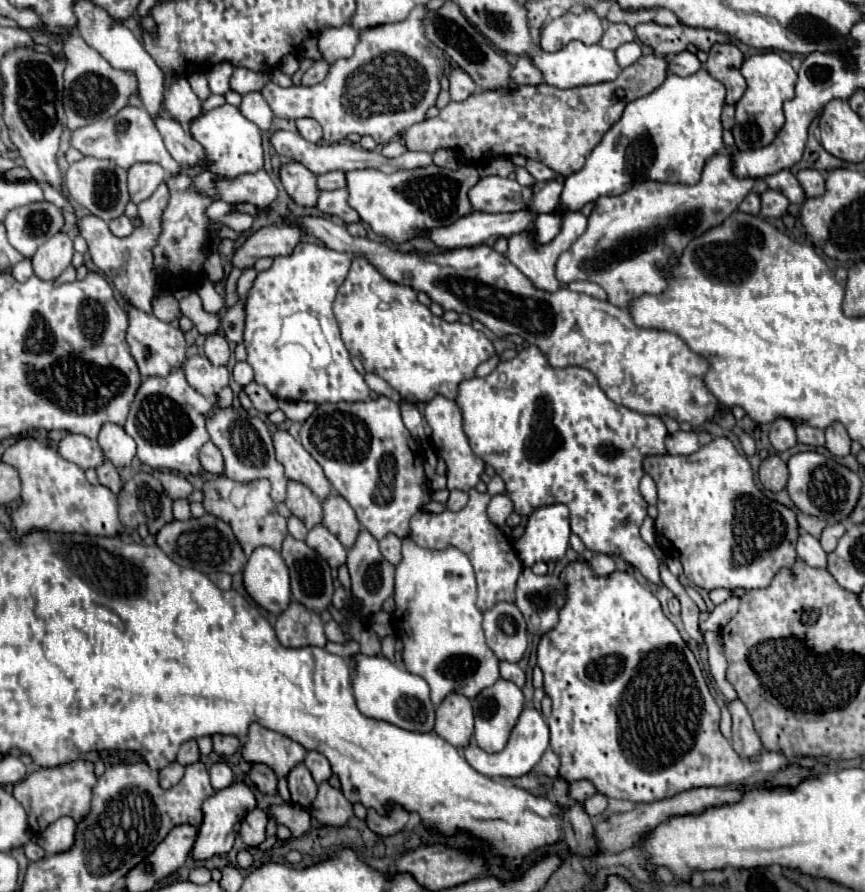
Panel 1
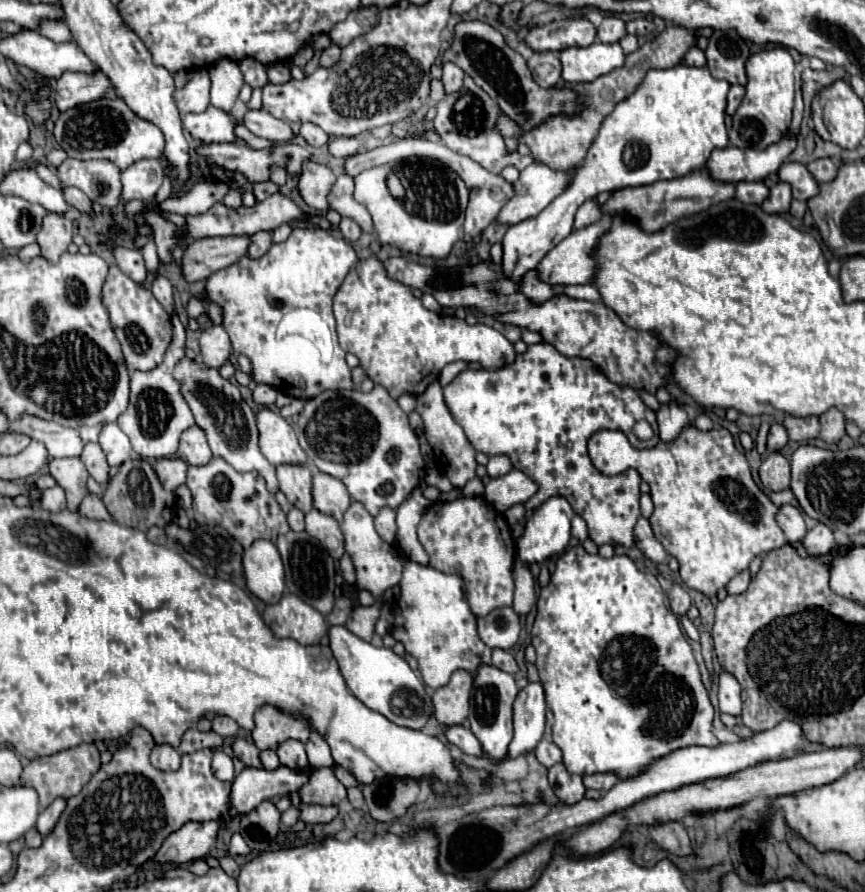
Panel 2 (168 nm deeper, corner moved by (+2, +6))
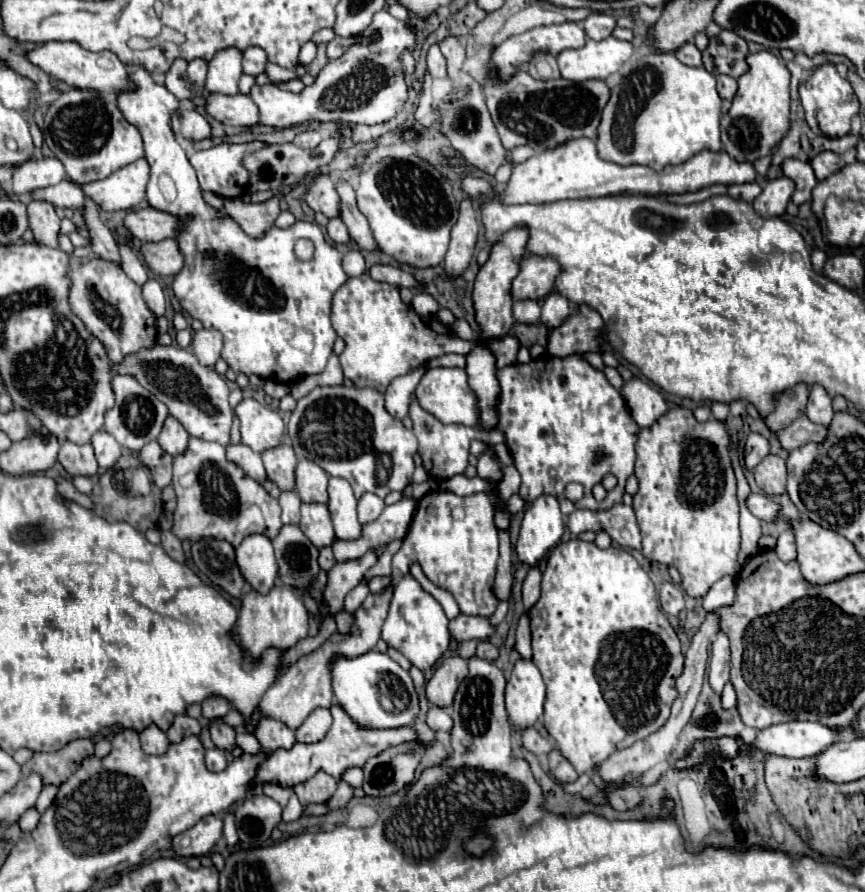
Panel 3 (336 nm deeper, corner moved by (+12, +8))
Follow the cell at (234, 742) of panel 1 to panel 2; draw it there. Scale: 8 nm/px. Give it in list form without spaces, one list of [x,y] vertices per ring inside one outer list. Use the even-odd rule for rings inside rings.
[[[216,716],[212,720],[212,730],[218,732],[220,736],[224,736],[224,738],[232,738],[232,736],[238,734],[238,724],[228,716]]]

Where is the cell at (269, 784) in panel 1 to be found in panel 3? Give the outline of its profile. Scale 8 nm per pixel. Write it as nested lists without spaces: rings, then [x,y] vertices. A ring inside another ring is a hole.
[[[212,720],[210,722],[210,734],[212,734],[212,742],[220,750],[232,752],[236,748],[236,732],[234,732],[234,728],[226,726],[222,720]]]

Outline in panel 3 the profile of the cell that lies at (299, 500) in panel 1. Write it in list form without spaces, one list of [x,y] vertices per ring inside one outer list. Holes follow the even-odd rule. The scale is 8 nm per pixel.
[[[282,444],[280,448],[272,448],[268,452],[262,452],[262,462],[268,472],[268,478],[280,488],[280,492],[292,492],[296,486],[296,454],[292,446]]]

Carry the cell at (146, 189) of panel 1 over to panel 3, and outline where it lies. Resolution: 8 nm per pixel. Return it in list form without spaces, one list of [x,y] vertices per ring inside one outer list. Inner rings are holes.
[[[140,158],[124,168],[112,172],[104,180],[82,184],[86,196],[90,196],[102,210],[130,210],[146,198],[146,184],[150,178],[150,166],[146,158]]]

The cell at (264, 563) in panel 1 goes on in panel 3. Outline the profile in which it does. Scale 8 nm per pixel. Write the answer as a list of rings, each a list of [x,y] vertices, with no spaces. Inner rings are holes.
[[[252,534],[242,540],[236,548],[236,564],[244,576],[244,580],[260,594],[268,594],[274,586],[278,568],[274,560],[274,548],[270,538]]]

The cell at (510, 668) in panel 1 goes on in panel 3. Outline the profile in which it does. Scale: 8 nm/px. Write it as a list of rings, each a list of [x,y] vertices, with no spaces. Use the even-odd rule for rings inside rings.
[[[484,640],[484,642],[478,642],[476,656],[480,656],[482,660],[488,660],[488,662],[494,662],[494,660],[498,660],[500,654],[498,654],[498,648],[496,648],[492,642]]]

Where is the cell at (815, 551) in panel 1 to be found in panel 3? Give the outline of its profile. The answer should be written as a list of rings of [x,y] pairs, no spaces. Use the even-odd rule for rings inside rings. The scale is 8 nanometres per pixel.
[[[750,494],[746,500],[746,506],[756,518],[764,522],[774,522],[780,516],[780,506],[766,494]]]

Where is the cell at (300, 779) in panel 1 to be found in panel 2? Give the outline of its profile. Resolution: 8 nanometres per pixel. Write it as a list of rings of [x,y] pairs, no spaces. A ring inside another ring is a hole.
[[[286,740],[276,748],[276,754],[280,758],[280,762],[284,766],[290,768],[306,768],[308,760],[306,760],[306,752],[304,752],[304,744],[298,740]]]

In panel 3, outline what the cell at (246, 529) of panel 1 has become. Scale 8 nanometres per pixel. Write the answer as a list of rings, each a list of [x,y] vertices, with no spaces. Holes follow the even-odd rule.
[[[190,438],[186,452],[174,458],[172,486],[178,498],[172,534],[180,540],[200,540],[204,536],[212,536],[216,540],[228,540],[234,548],[238,548],[250,534],[264,534],[272,538],[282,528],[278,500],[274,500],[262,484],[252,480],[240,466],[228,462],[222,444]]]

